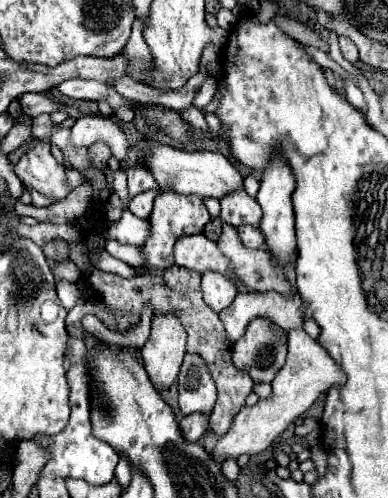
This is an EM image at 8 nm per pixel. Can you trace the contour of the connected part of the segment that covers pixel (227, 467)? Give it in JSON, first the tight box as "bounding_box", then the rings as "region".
{"bounding_box":[220,458,240,480],"region":[[[226,458],[220,466],[222,466],[222,472],[226,474],[226,478],[228,478],[228,480],[236,480],[236,478],[238,478],[240,468],[238,468],[238,464],[236,464],[236,460],[234,460],[234,458]]]}

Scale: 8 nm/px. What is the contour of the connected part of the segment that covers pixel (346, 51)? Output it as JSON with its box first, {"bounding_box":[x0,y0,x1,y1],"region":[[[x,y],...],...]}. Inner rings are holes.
{"bounding_box":[340,38,358,62],"region":[[[340,38],[340,50],[342,50],[342,56],[348,60],[348,62],[356,62],[358,60],[358,48],[356,44],[350,40],[350,38]]]}

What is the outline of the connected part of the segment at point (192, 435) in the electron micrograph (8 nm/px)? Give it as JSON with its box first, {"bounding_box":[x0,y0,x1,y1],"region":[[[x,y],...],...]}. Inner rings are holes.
{"bounding_box":[180,412,210,442],"region":[[[202,412],[184,416],[180,420],[180,430],[182,430],[184,438],[188,438],[192,442],[198,442],[200,436],[208,430],[208,420],[210,420],[210,414],[202,414]]]}

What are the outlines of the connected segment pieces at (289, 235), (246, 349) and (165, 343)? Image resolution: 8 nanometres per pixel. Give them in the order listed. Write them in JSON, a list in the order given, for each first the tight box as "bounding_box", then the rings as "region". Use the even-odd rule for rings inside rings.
[{"bounding_box":[256,154,296,266],"region":[[[274,154],[270,158],[270,164],[266,166],[262,180],[260,180],[260,190],[256,194],[256,200],[264,212],[260,230],[264,232],[266,246],[276,252],[276,258],[280,260],[280,266],[284,266],[290,256],[296,252],[296,236],[294,236],[294,208],[292,208],[292,194],[296,190],[296,178],[292,174],[292,168],[288,162],[284,162],[282,154]]]},{"bounding_box":[232,318,286,382],"region":[[[256,318],[248,324],[246,334],[234,342],[232,362],[246,370],[254,382],[272,382],[286,360],[286,340],[272,332],[270,318]]]},{"bounding_box":[142,314,186,390],"region":[[[174,314],[154,316],[150,338],[142,346],[142,358],[144,368],[156,390],[162,390],[176,380],[184,354],[186,332],[182,328],[180,318]]]}]

